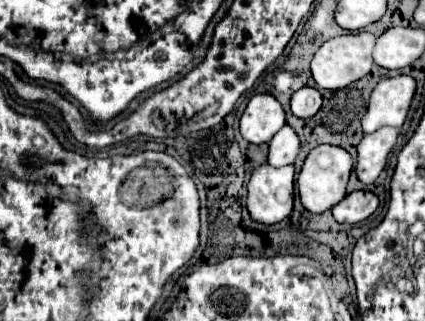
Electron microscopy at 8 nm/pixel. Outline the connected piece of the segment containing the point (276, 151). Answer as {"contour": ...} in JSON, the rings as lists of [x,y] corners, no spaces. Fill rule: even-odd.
{"contour":[[[284,125],[270,141],[268,163],[274,167],[290,165],[290,163],[294,163],[298,151],[300,151],[300,139],[298,139],[296,131],[290,125]]]}

